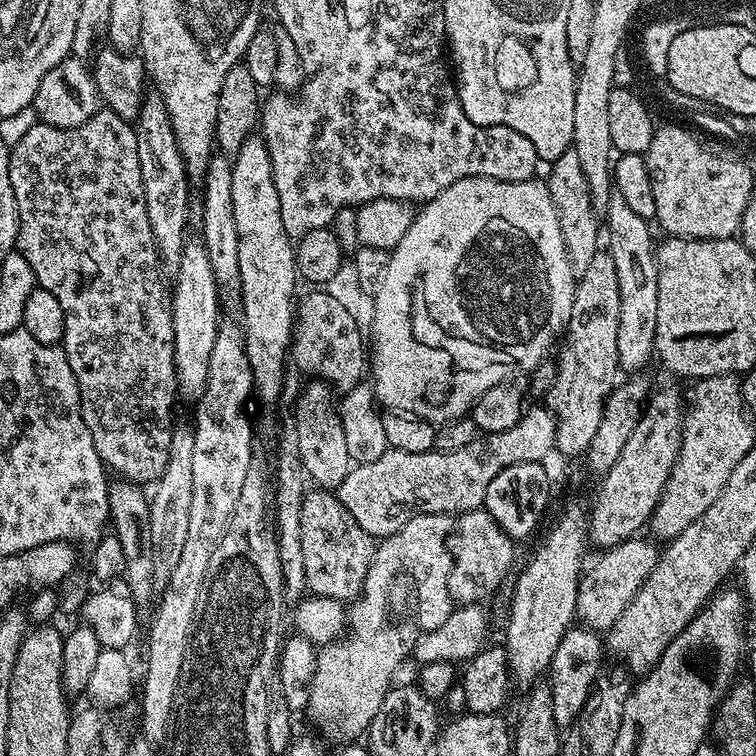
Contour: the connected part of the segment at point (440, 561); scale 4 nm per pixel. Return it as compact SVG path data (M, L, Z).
M422 514L410 518L410 522L402 526L402 530L398 530L393 536L383 537L377 543L370 570L364 579L364 589L355 600L351 601L346 612L350 621L350 631L346 638L323 645L316 653L316 669L312 675L312 687L308 689L306 715L326 735L341 736L344 739L341 741L344 742L352 742L363 737L372 724L372 719L378 714L389 688L393 687L392 672L398 671L400 663L412 656L412 648L422 634L446 622L454 607L448 589L448 579L452 569L449 537L453 532L453 517Z

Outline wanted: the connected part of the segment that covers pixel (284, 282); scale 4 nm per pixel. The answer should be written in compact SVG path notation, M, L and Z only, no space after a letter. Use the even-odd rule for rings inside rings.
M253 134L242 142L242 150L236 152L232 161L232 173L230 174L230 191L232 201L234 202L234 226L238 226L238 270L240 271L240 294L239 303L244 303L244 320L242 327L244 329L244 349L246 356L252 367L252 390L255 399L260 399L264 404L275 405L283 388L285 367L290 360L290 347L293 340L294 319L297 316L297 305L294 301L297 299L296 280L298 281L298 252L294 247L293 237L286 234L286 226L282 226L282 206L278 206L278 190L274 186L274 166L270 158L270 150L266 146L263 135Z

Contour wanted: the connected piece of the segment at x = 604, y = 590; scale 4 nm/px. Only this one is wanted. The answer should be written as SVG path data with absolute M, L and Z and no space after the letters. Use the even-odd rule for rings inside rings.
M633 538L615 544L613 548L601 551L600 557L581 575L576 603L576 620L585 628L607 630L618 622L622 610L630 606L634 594L646 582L646 578L654 570L658 559L658 548L651 539Z

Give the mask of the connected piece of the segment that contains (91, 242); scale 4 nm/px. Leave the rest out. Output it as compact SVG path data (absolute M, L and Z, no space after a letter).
M109 110L96 112L86 122L82 122L82 126L73 128L55 128L38 122L26 134L20 136L18 143L11 145L8 161L10 162L10 186L14 186L14 198L20 219L15 251L20 252L22 258L26 258L26 262L30 262L30 268L36 275L37 285L54 294L58 298L59 305L62 306L65 320L62 347L70 362L70 370L74 370L74 378L78 382L82 418L86 422L86 430L90 430L90 438L94 438L94 450L98 450L98 458L109 473L115 474L121 480L130 480L134 484L151 485L159 479L166 470L167 463L170 462L174 417L172 407L175 406L176 400L178 401L178 389L174 364L172 302L169 289L167 287L164 289L166 276L156 251L150 217L146 214L146 194L142 190L142 162L138 162L138 138L135 127Z

